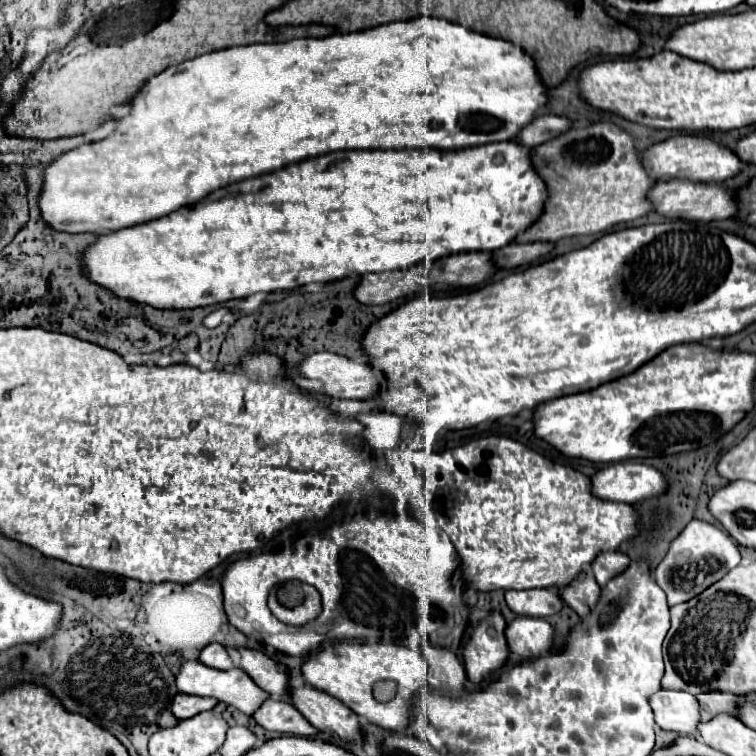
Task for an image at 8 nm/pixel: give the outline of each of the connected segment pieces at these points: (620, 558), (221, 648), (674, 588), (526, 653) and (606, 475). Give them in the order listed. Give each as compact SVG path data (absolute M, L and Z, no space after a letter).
M614 552L614 554L600 554L598 562L594 562L594 576L596 582L604 588L612 578L622 576L630 568L632 560L624 552Z
M220 642L208 644L208 646L200 652L200 662L206 664L206 666L210 666L210 668L216 668L216 670L230 670L230 668L234 668L234 662L232 662L232 658L228 656L226 646L220 644Z
M692 520L680 532L680 536L670 544L666 558L658 564L656 582L666 592L668 604L674 606L674 604L688 602L690 598L698 596L708 586L724 578L738 564L740 564L738 544L734 542L734 538L730 538L730 534L724 528L704 522L704 520Z
M516 618L506 626L510 652L522 658L538 658L550 654L556 644L556 628L538 618Z
M618 462L592 476L592 490L598 498L636 504L656 498L668 490L668 478L646 464Z

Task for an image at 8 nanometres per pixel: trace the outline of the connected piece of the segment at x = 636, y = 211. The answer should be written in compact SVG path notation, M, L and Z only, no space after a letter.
M598 122L588 128L572 128L570 132L532 148L532 154L536 170L540 170L542 178L546 178L550 198L546 202L546 214L542 214L542 218L534 222L534 226L530 226L526 234L520 234L518 242L538 242L538 240L556 242L568 236L600 234L620 222L644 218L654 210L648 192L658 180L646 172L642 164L642 152L636 148L636 138L612 122Z

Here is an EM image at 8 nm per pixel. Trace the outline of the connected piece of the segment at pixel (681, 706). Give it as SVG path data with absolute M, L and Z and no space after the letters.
M658 690L652 698L656 724L662 730L678 734L694 734L700 724L700 702L688 692Z

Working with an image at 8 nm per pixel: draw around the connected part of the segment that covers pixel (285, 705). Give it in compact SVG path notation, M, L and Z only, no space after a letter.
M266 698L260 708L252 714L256 724L260 724L266 730L282 732L282 734L294 734L294 736L316 736L318 730L302 718L302 714L296 710L290 702L280 702L274 698Z

